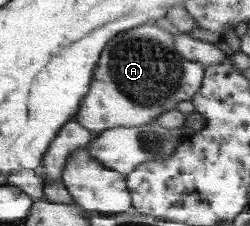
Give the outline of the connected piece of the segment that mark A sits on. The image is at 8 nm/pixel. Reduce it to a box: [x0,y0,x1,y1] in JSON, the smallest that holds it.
[76,24,206,136]

